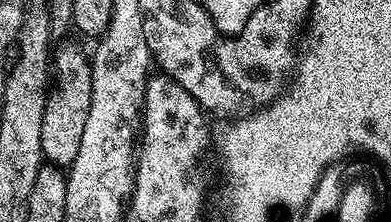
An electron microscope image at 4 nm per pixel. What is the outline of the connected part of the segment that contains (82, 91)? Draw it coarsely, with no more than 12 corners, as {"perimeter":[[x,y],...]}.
{"perimeter":[[63,42],[41,122],[43,159],[70,169],[93,102],[88,55]]}

